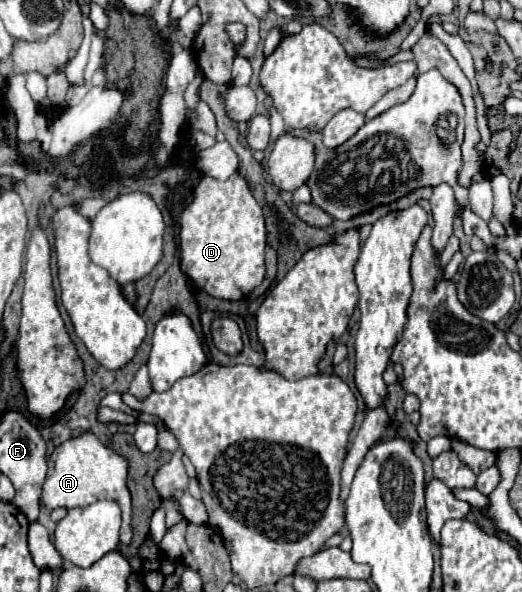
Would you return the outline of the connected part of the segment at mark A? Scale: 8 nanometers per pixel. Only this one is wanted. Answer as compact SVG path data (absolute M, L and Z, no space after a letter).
M83 431L77 437L71 437L57 445L49 457L49 471L43 483L41 501L45 507L87 507L97 499L113 499L119 503L123 511L121 525L121 543L131 545L133 529L131 529L131 495L127 489L127 459L103 445L95 433Z

